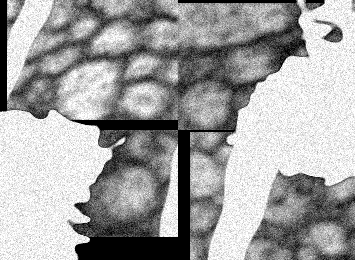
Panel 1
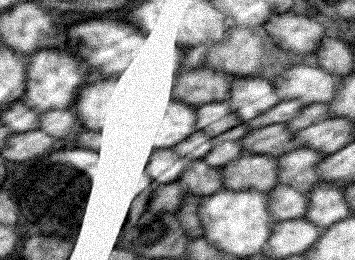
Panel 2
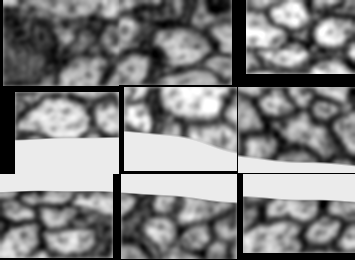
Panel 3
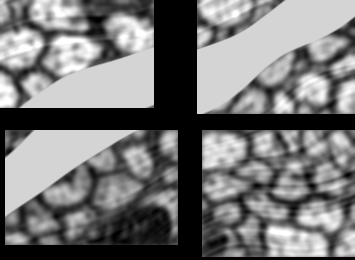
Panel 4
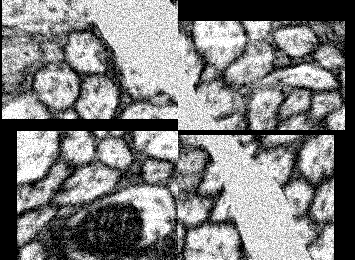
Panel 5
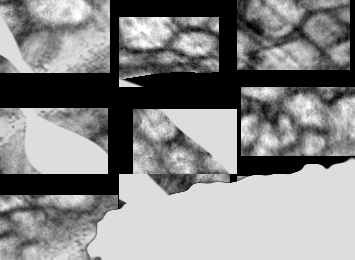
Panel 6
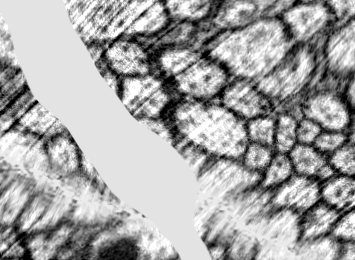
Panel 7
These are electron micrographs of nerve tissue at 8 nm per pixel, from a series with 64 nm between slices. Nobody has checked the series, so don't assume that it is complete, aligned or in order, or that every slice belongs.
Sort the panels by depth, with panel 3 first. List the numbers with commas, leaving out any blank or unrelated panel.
3, 6, 1, 7, 5, 4, 2

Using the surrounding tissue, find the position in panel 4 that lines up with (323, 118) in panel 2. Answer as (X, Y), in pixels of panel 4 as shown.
(352, 153)

